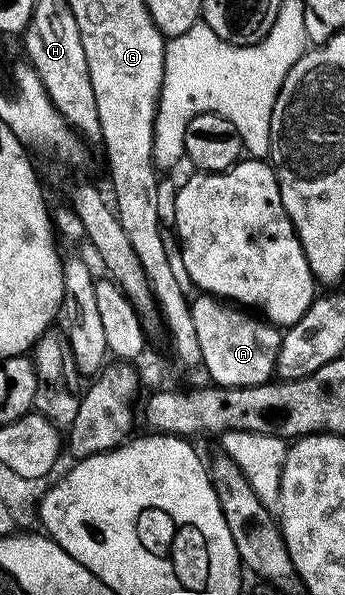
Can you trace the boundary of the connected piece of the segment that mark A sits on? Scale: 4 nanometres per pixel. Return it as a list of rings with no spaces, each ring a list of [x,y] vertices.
[[[206,293],[196,294],[196,299],[190,300],[193,329],[197,329],[197,341],[201,344],[201,357],[203,358],[202,370],[207,370],[207,375],[212,384],[220,387],[249,387],[261,386],[275,375],[275,362],[279,352],[280,328],[274,323],[242,306],[230,301],[224,301],[216,296]]]

